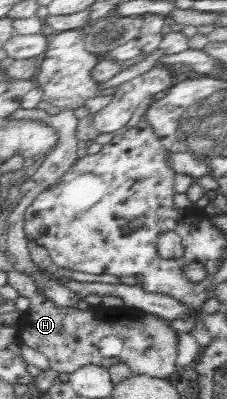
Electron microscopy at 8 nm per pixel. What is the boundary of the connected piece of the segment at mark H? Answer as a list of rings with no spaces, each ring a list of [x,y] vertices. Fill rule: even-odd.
[[[31,294],[31,308],[17,321],[22,332],[20,342],[42,352],[57,372],[75,372],[87,365],[105,367],[117,363],[126,364],[133,375],[145,375],[165,379],[176,368],[177,332],[152,314],[129,307],[100,307],[85,310],[61,308],[44,294]],[[116,336],[123,342],[118,356],[103,357],[101,340]]]

